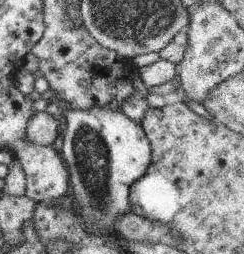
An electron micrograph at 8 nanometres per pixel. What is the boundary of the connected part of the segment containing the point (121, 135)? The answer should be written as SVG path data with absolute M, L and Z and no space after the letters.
M117 105L92 106L86 110L68 110L64 114L64 130L56 148L68 172L68 195L71 197L72 212L83 223L98 226L100 230L112 230L118 214L124 214L129 208L130 185L144 174L150 164L150 145L141 124L127 118Z

